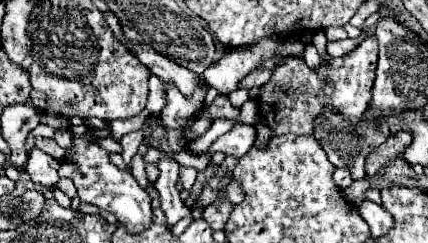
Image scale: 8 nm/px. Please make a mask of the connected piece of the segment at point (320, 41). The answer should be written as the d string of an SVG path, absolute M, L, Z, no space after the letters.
M317 31L315 33L315 35L313 36L312 38L312 41L313 45L316 47L319 55L321 56L321 58L328 62L329 61L329 56L326 52L326 45L328 43L328 40L324 34L323 31Z

